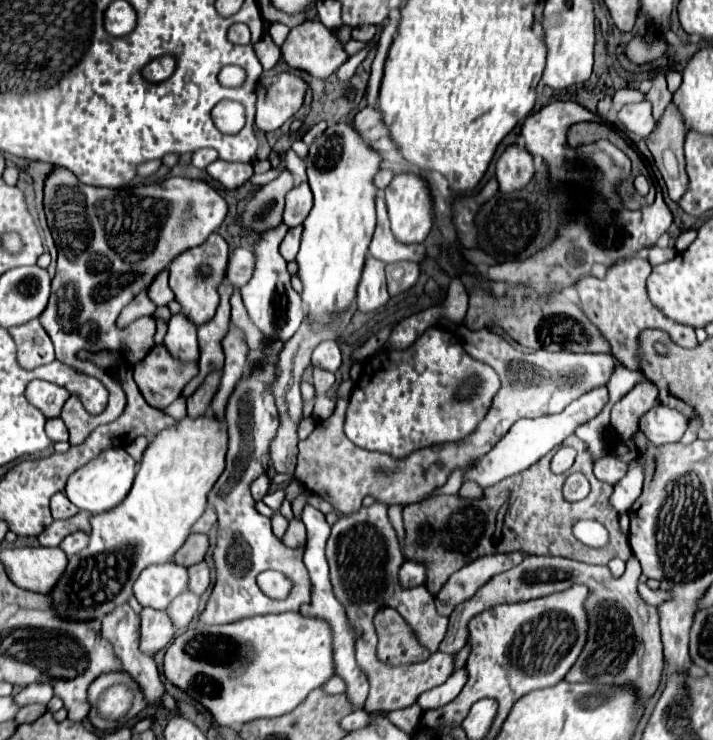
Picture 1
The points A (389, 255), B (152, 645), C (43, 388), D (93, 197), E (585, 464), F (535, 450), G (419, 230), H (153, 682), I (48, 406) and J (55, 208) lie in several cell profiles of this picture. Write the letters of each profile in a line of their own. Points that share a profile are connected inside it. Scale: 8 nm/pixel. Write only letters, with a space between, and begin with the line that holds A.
A
B
C I
D J
E
F
G
H

